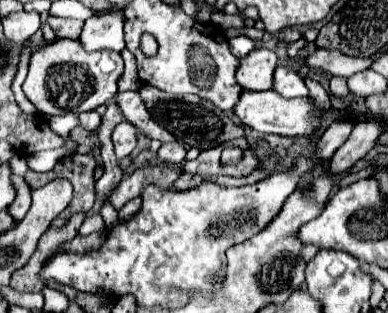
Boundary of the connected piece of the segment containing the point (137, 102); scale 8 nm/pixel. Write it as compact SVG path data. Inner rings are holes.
M134 90L118 92L114 100L116 100L116 104L120 106L124 118L126 118L128 122L134 122L134 126L138 126L138 130L144 132L146 136L156 138L156 140L160 140L162 144L176 140L166 128L162 128L162 126L158 126L158 124L154 122L154 118L150 116L150 112L148 112L148 108L146 108L146 104L144 104L144 100L140 98L138 92L134 92Z

